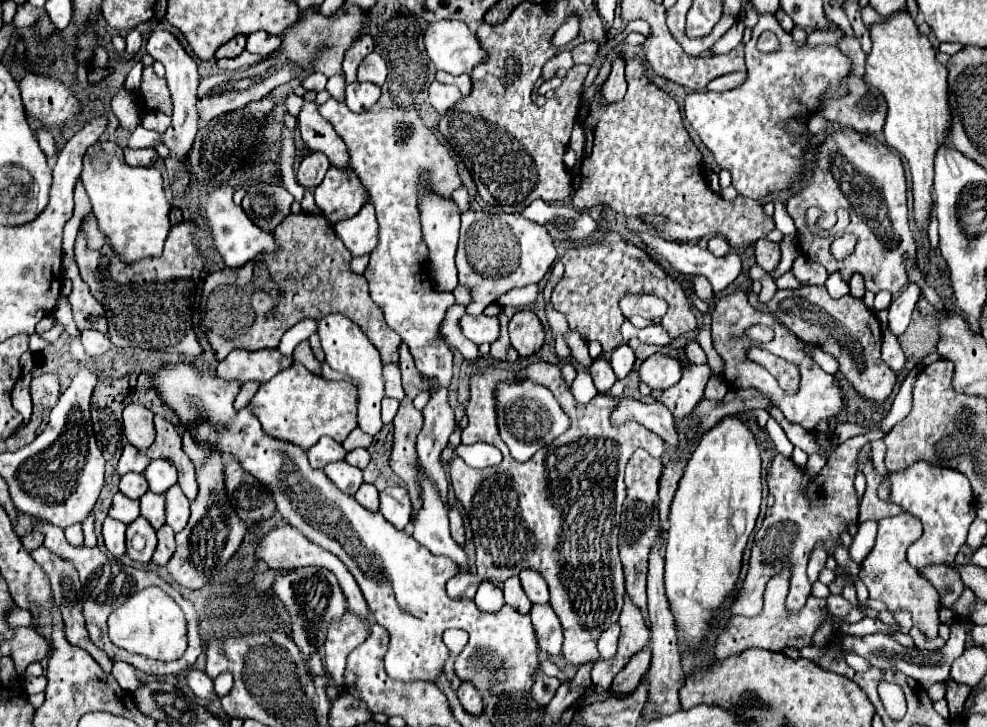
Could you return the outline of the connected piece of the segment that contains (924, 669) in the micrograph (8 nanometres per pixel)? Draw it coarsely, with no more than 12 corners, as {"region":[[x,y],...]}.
{"region":[[949,625],[941,649],[921,651],[873,633],[843,637],[873,667],[899,669],[923,687],[949,679],[965,627]]}

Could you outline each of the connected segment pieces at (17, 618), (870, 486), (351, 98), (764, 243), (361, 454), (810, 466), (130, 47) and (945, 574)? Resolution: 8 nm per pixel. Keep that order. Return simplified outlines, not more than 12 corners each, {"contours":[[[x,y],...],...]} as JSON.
{"contours":[[[15,609],[9,623],[33,623],[33,615],[25,609]],[[871,461],[863,469],[867,491],[861,521],[879,521],[903,512],[901,506],[877,497],[881,475]],[[355,81],[347,85],[345,103],[363,113],[377,103],[377,85]],[[767,239],[755,243],[757,265],[773,271],[779,263],[779,245]],[[353,449],[345,461],[353,467],[365,469],[369,463],[367,449]],[[811,455],[807,471],[811,477],[825,467],[825,455]],[[137,29],[127,33],[125,53],[133,55],[141,47],[141,33]],[[947,565],[919,569],[949,607],[961,595],[963,581]]]}

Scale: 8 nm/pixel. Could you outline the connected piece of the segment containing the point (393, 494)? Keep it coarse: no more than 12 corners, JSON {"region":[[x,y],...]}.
{"region":[[405,487],[379,493],[379,511],[397,529],[411,519]]}

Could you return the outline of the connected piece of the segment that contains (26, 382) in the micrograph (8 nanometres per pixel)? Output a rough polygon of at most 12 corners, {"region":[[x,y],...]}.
{"region":[[30,373],[23,374],[11,393],[12,404],[23,412],[19,432],[32,414]]}

